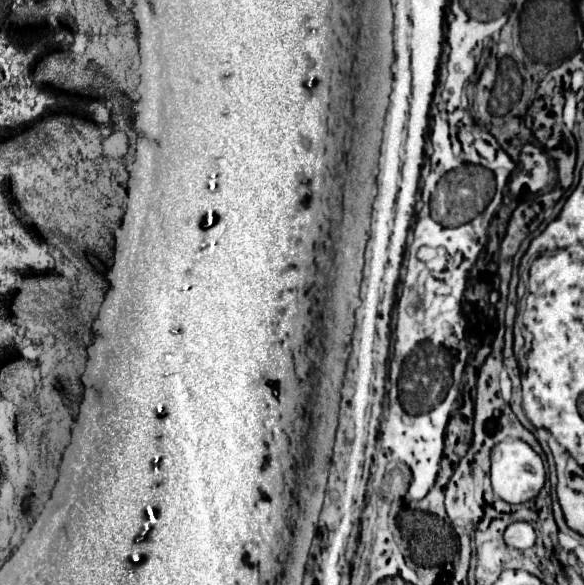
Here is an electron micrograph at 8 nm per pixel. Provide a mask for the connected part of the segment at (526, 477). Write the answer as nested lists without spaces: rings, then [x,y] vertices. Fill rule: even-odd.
[[[503,440],[491,452],[491,484],[499,498],[509,504],[533,500],[545,484],[545,466],[541,456],[523,440]]]

